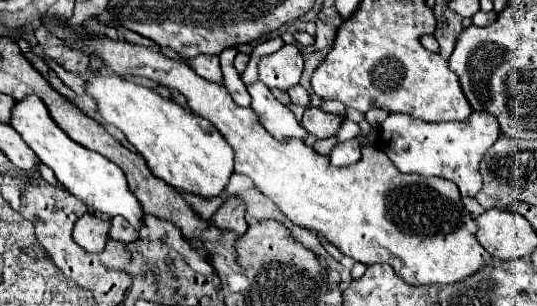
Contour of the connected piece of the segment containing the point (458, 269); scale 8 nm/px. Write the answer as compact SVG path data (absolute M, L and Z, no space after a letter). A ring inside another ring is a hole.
M55 19L47 21L47 29L59 37L67 37L67 35L89 37L97 47L101 45L101 57L103 57L105 65L115 73L121 73L121 75L133 73L139 77L147 77L147 79L161 83L163 87L173 87L179 93L183 93L187 97L187 103L193 109L193 113L211 121L213 127L233 147L235 171L251 177L255 187L263 195L267 195L293 223L321 233L343 255L349 255L355 261L365 263L365 265L389 263L397 271L397 275L413 287L461 283L461 279L467 279L469 275L475 275L477 271L481 271L481 267L491 265L491 261L489 261L491 257L485 253L485 249L479 245L479 241L475 237L477 223L471 217L471 213L465 209L455 183L441 179L441 177L399 173L393 167L393 163L387 159L387 155L381 149L377 149L375 145L363 147L363 159L357 165L341 167L341 169L331 167L329 157L315 153L303 141L279 143L275 137L271 137L263 129L263 125L259 123L259 115L255 111L233 103L233 99L225 91L225 87L201 79L187 63L171 61L165 55L161 55L159 51L141 47L141 45L131 45L127 41L113 41L105 35L89 35L83 27L79 27L75 33L71 33L69 29L65 29L63 23L59 23Z

